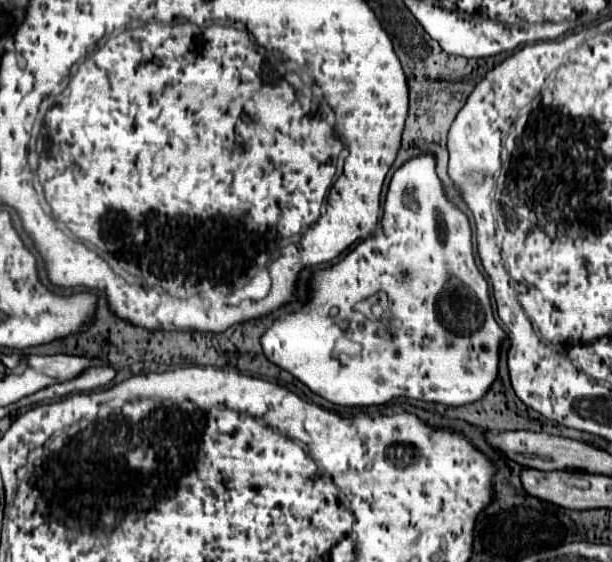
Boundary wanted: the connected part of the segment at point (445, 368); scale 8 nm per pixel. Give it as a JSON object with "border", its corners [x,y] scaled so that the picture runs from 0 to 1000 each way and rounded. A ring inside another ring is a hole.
{"border":[[[688,274],[642,310],[626,363],[623,416],[587,431],[554,470],[515,484],[498,548],[449,569],[430,594],[426,612],[433,633],[446,648],[469,658],[544,719],[606,722],[662,705],[753,722],[789,708],[812,673],[815,612],[822,598],[825,591],[806,566],[796,498],[783,488],[773,463],[766,391],[753,374],[730,359],[704,274]],[[600,534],[609,534],[609,544],[587,544]],[[511,541],[531,555],[511,548]],[[587,566],[593,569],[590,584],[583,584]],[[570,598],[583,598],[583,612],[590,612],[587,630],[551,630],[547,609]]]}

